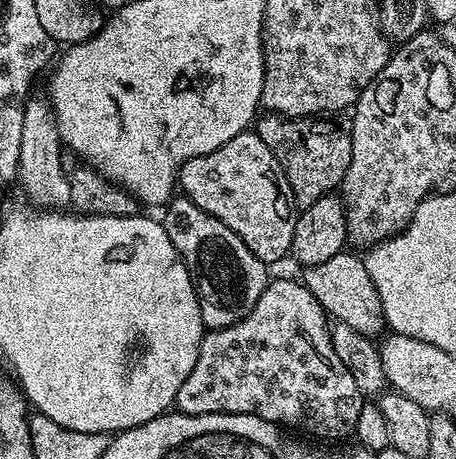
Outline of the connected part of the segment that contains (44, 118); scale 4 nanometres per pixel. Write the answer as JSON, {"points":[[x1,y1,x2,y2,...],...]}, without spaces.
{"points":[[28,99,23,105,25,126,21,126,21,158,19,159,18,187,23,187,22,195,39,210,63,210,71,203,69,198,69,182,71,177,68,169,63,169,63,152,65,145,59,138,59,125,55,122,55,113,51,111,50,103,46,99]]}

